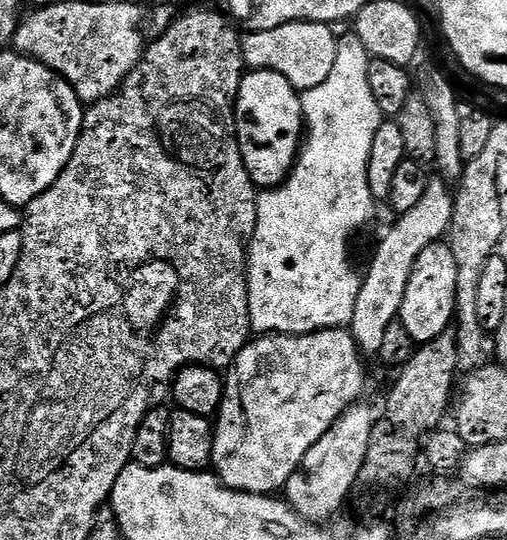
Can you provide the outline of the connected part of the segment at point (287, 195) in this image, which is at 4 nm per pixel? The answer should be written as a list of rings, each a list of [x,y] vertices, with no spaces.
[[[356,33],[338,38],[335,65],[331,65],[327,81],[300,92],[305,130],[293,170],[278,187],[262,190],[257,196],[255,233],[247,248],[247,274],[249,325],[258,336],[310,335],[333,327],[348,328],[353,320],[362,276],[349,260],[349,242],[373,215],[375,200],[367,185],[367,161],[371,157],[371,141],[375,141],[375,133],[383,122],[367,82],[370,58]]]

